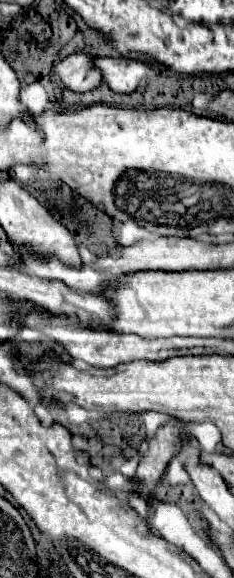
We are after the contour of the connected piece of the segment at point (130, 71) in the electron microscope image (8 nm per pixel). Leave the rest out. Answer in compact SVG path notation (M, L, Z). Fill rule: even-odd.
M101 57L95 59L93 65L101 69L103 83L107 83L115 93L133 93L151 71L147 63L129 57Z

